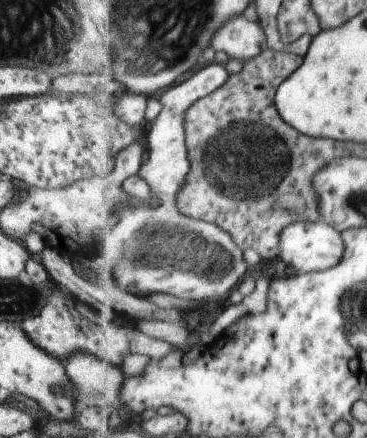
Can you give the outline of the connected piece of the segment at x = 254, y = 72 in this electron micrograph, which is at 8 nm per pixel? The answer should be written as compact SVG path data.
M267 49L261 56L248 60L245 68L239 73L234 74L228 80L225 86L216 90L210 96L202 98L196 102L185 115L185 130L187 133L187 148L189 151L189 160L192 168L188 174L181 191L177 195L177 204L182 215L207 221L208 223L218 224L222 229L233 234L234 238L239 242L239 246L245 251L247 249L256 250L262 258L269 261L279 261L282 257L282 232L293 223L298 221L322 221L323 213L321 212L321 195L317 190L316 176L322 173L329 165L328 160L324 160L322 150L324 150L324 139L316 139L307 136L294 129L277 108L277 93L286 83L286 80L293 76L305 64L305 57L296 54L284 53L273 49Z

